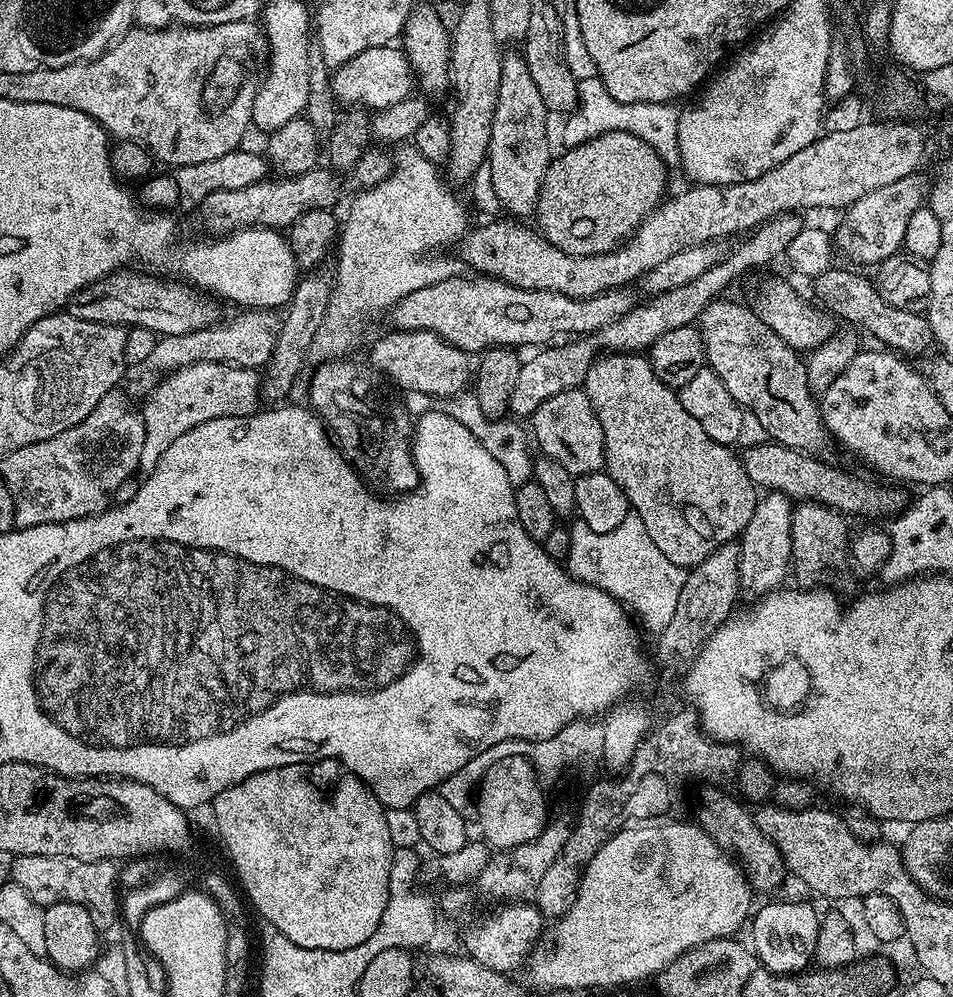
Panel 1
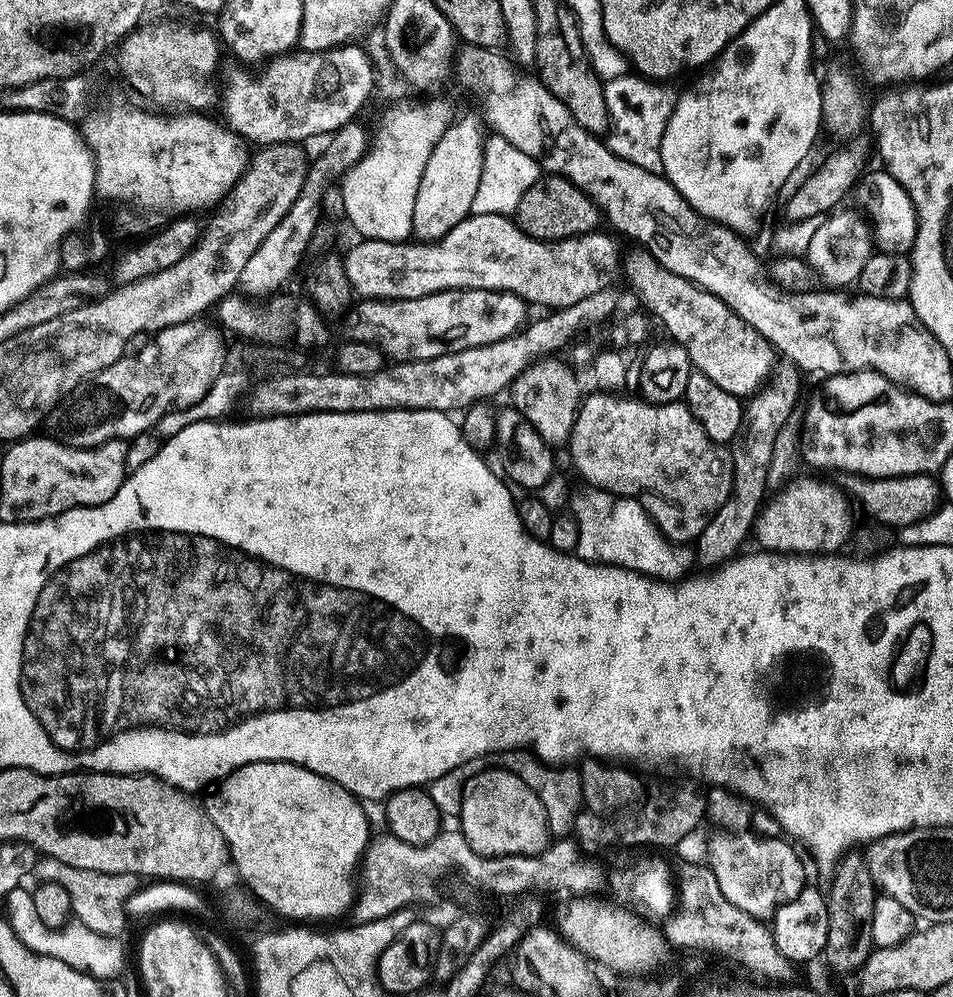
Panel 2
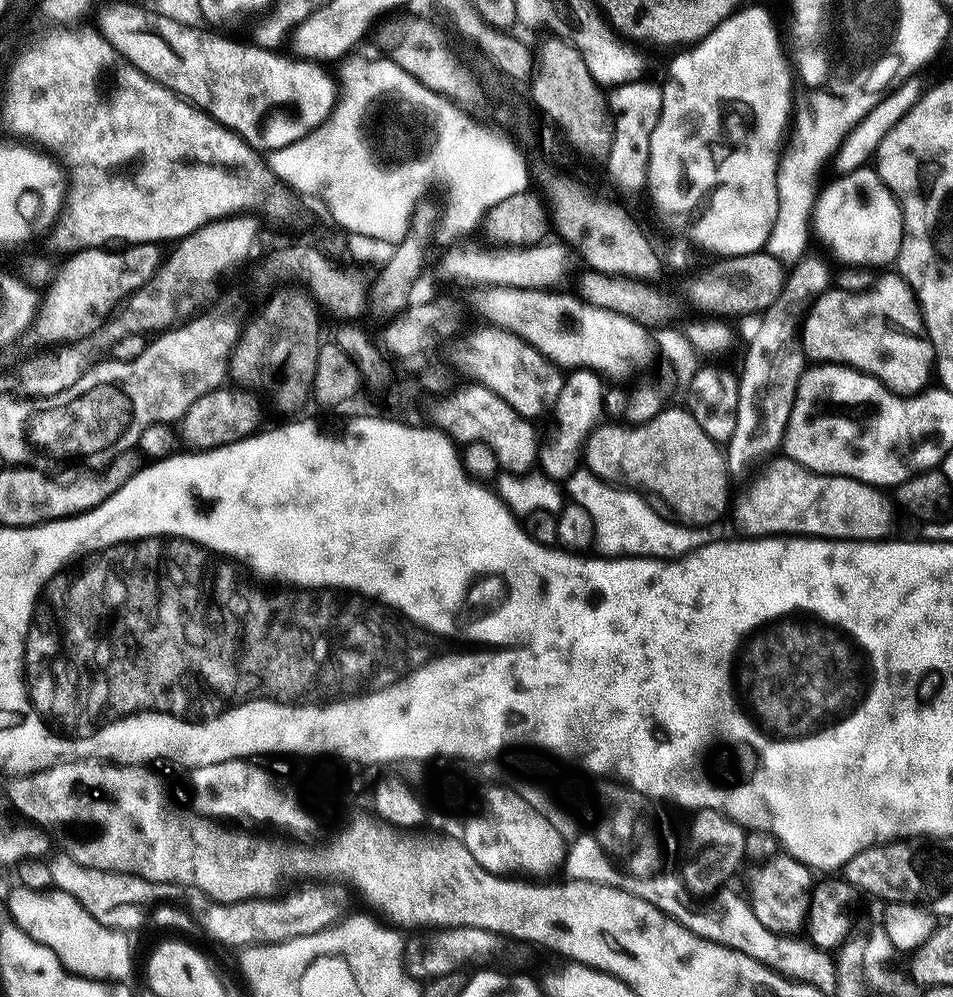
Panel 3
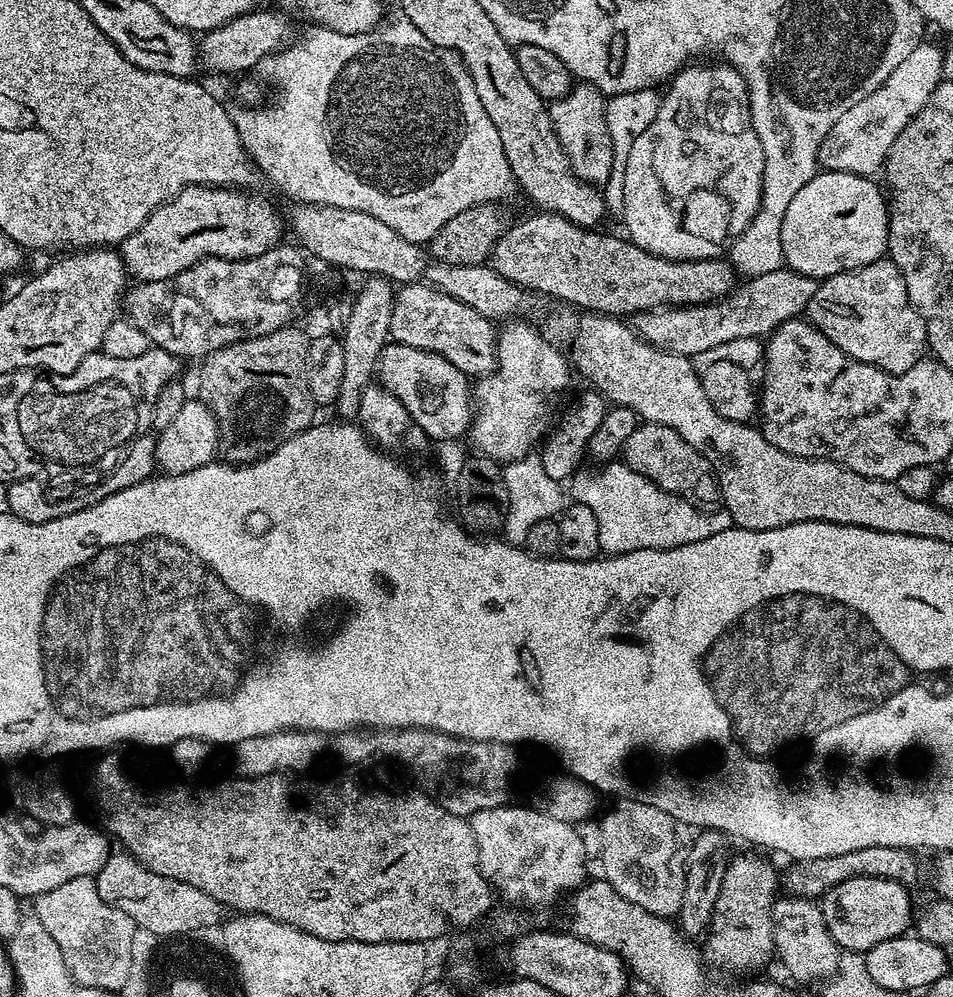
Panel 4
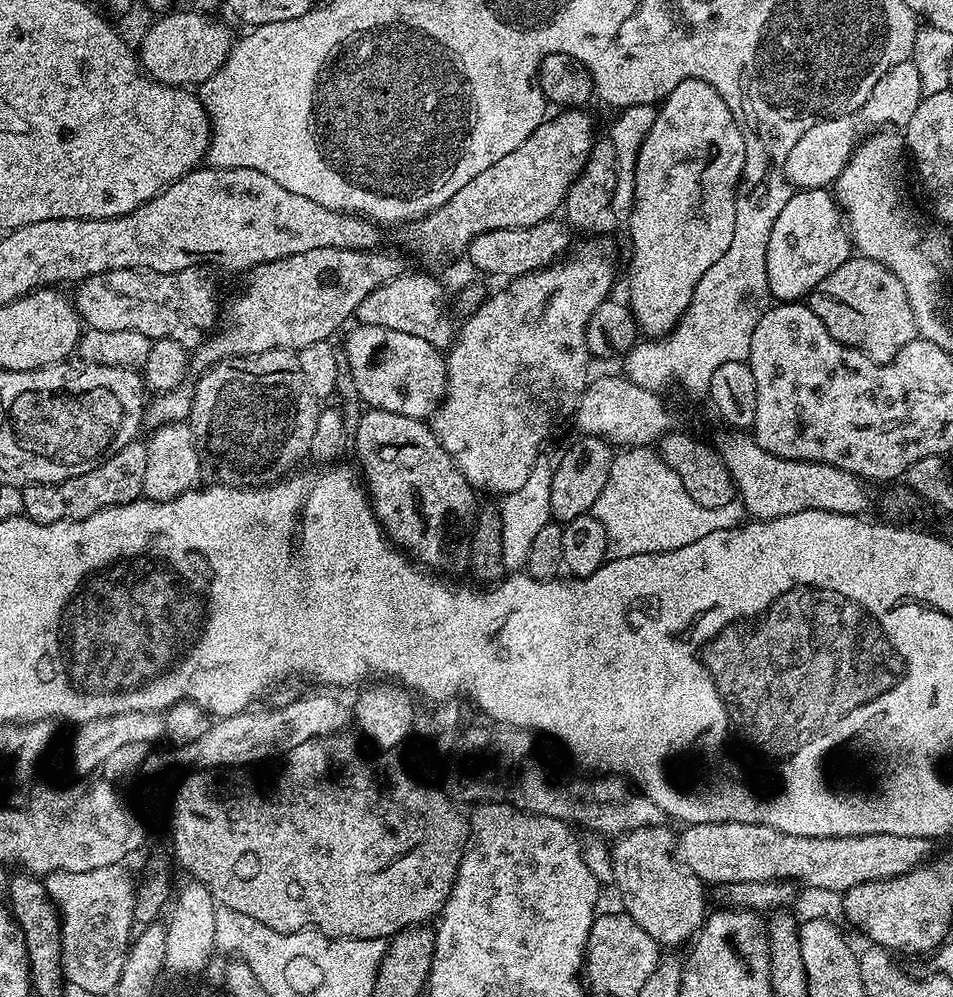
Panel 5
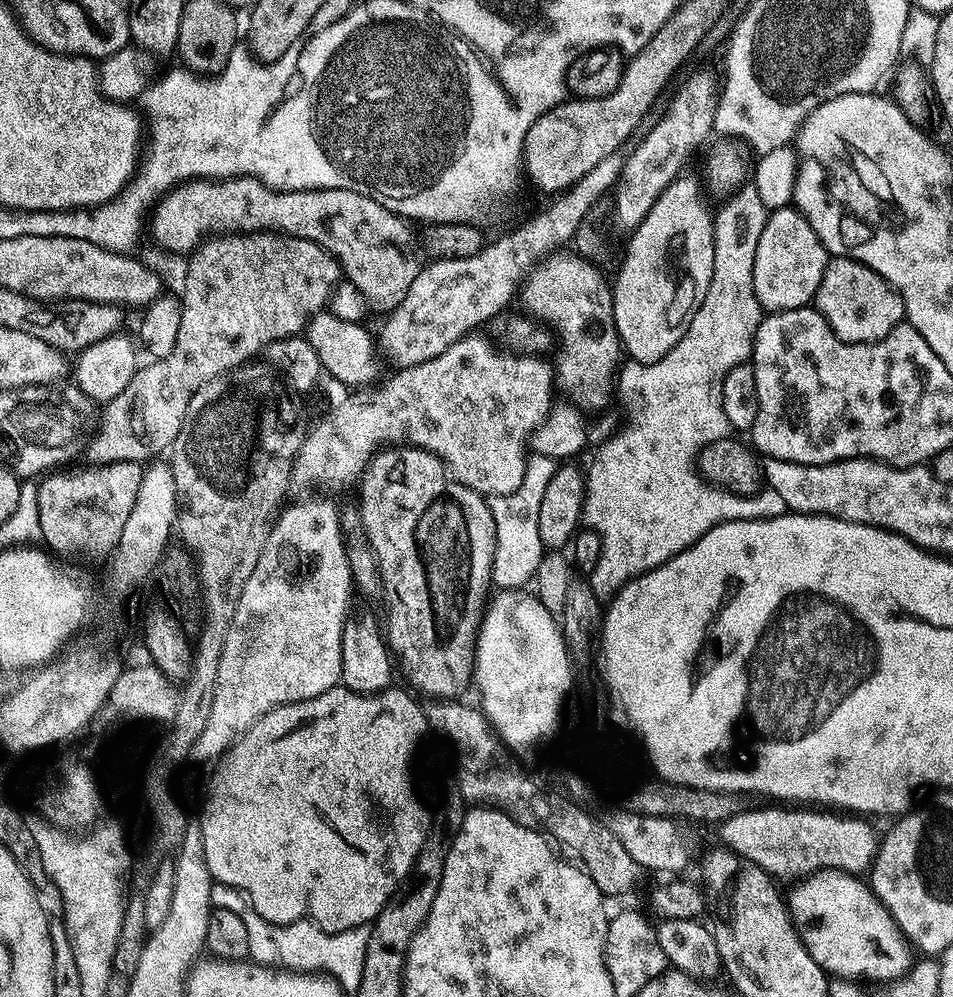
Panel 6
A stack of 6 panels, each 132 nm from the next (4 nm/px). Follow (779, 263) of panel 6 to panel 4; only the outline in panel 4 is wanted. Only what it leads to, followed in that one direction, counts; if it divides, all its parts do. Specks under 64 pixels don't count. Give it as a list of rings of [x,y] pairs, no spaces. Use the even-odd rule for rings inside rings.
[[[817,171],[816,175],[794,194],[790,210],[782,222],[782,250],[784,264],[794,272],[815,278],[827,278],[851,268],[861,268],[874,263],[885,255],[888,247],[888,213],[886,196],[876,189],[875,179],[854,173],[838,171]]]

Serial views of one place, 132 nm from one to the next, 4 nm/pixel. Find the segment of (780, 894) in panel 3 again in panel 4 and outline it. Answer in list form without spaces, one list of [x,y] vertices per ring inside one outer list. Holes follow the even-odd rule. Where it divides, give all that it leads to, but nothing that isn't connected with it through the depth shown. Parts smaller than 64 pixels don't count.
[[[781,895],[772,906],[772,942],[775,955],[780,956],[784,968],[796,980],[827,981],[835,976],[840,965],[839,944],[834,942],[824,921],[823,907],[815,899]]]

